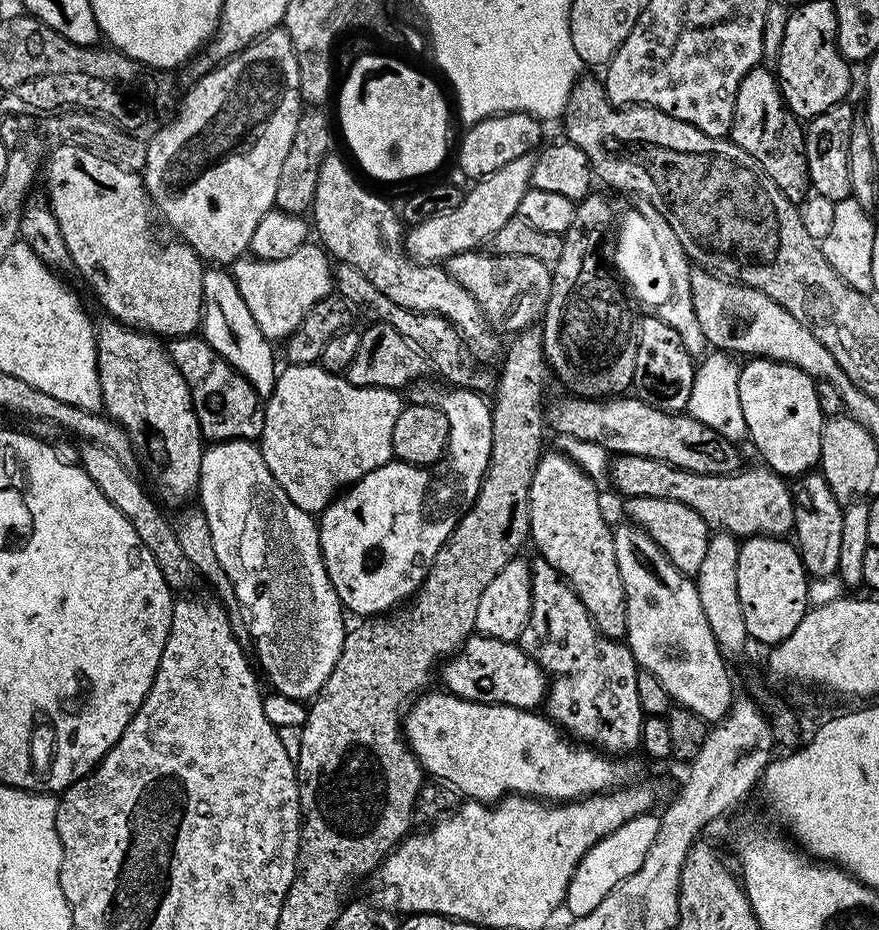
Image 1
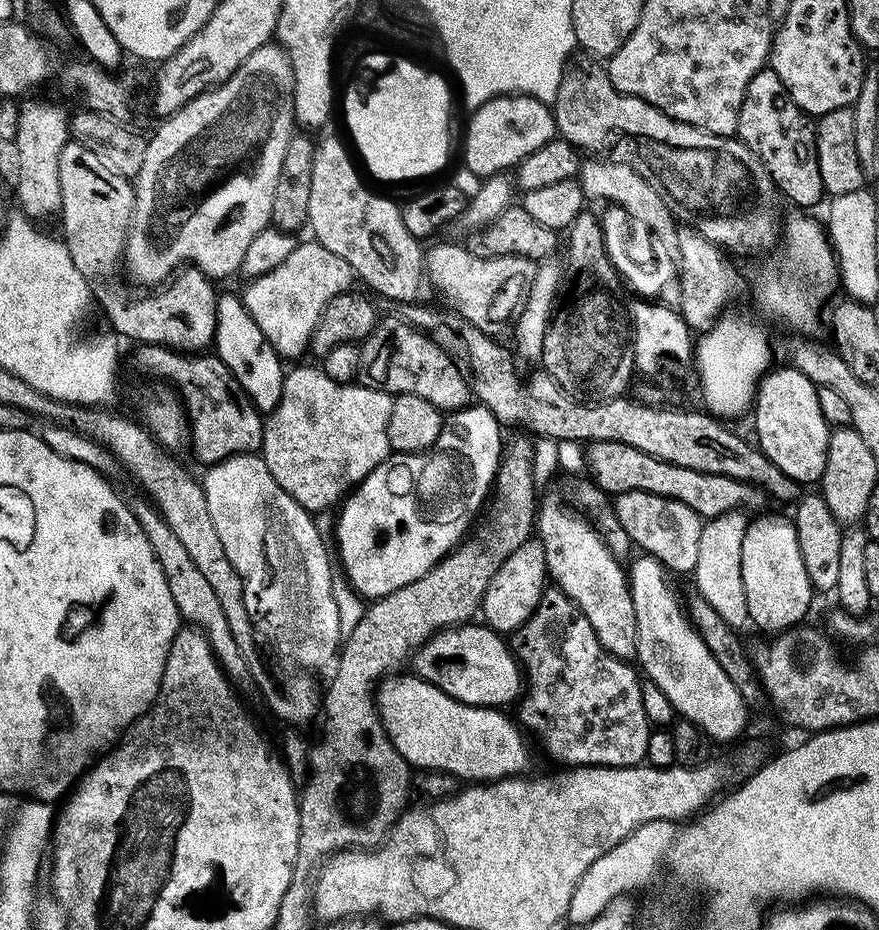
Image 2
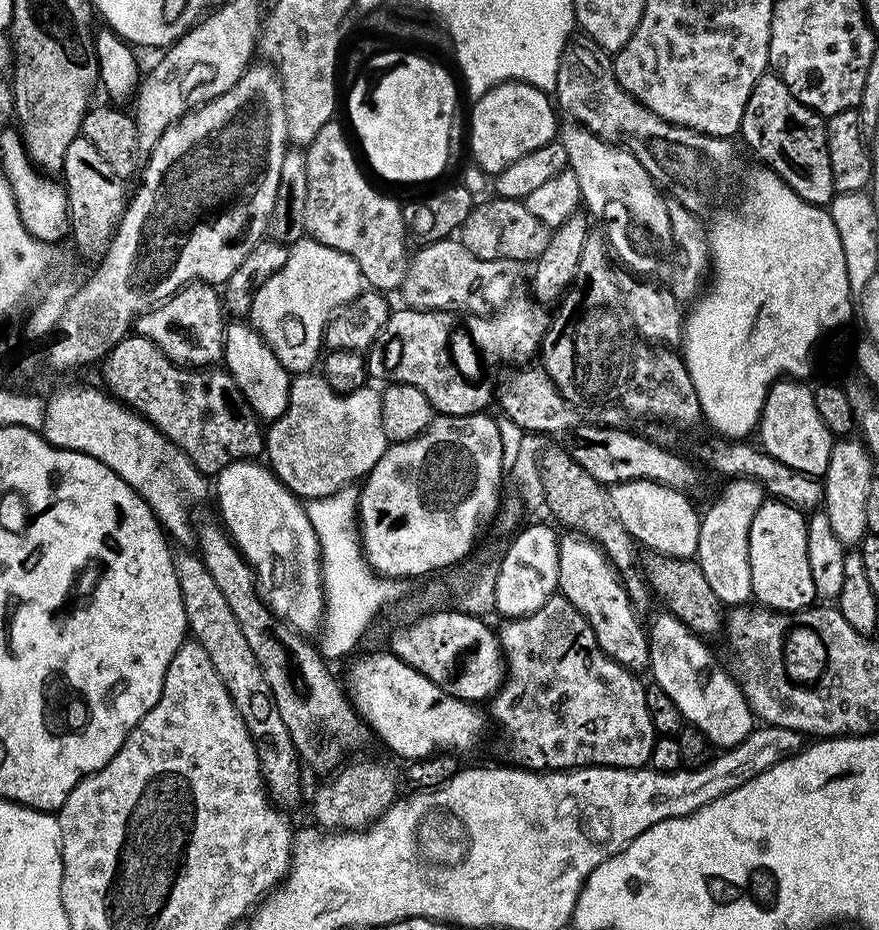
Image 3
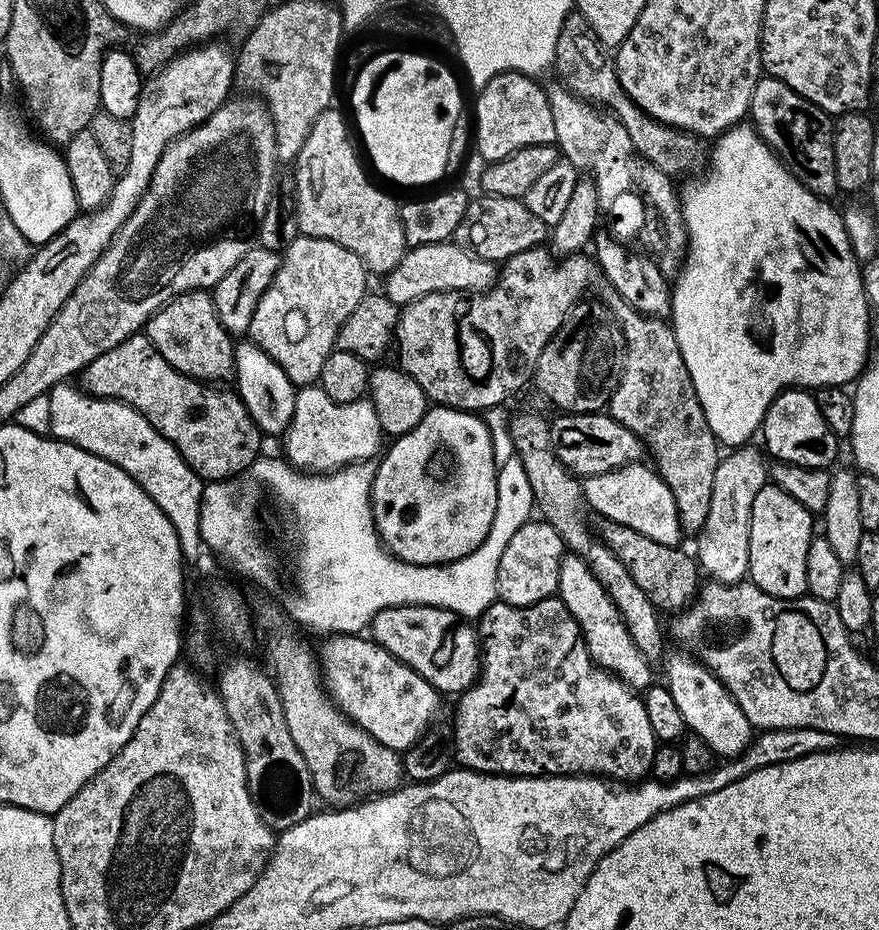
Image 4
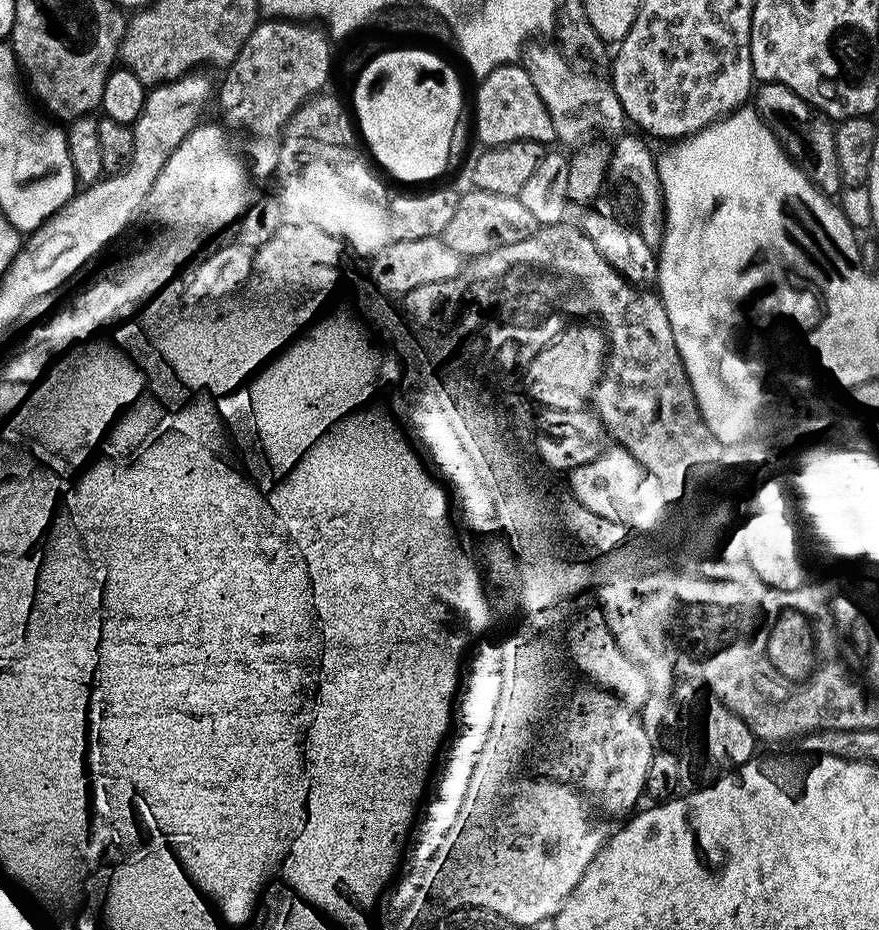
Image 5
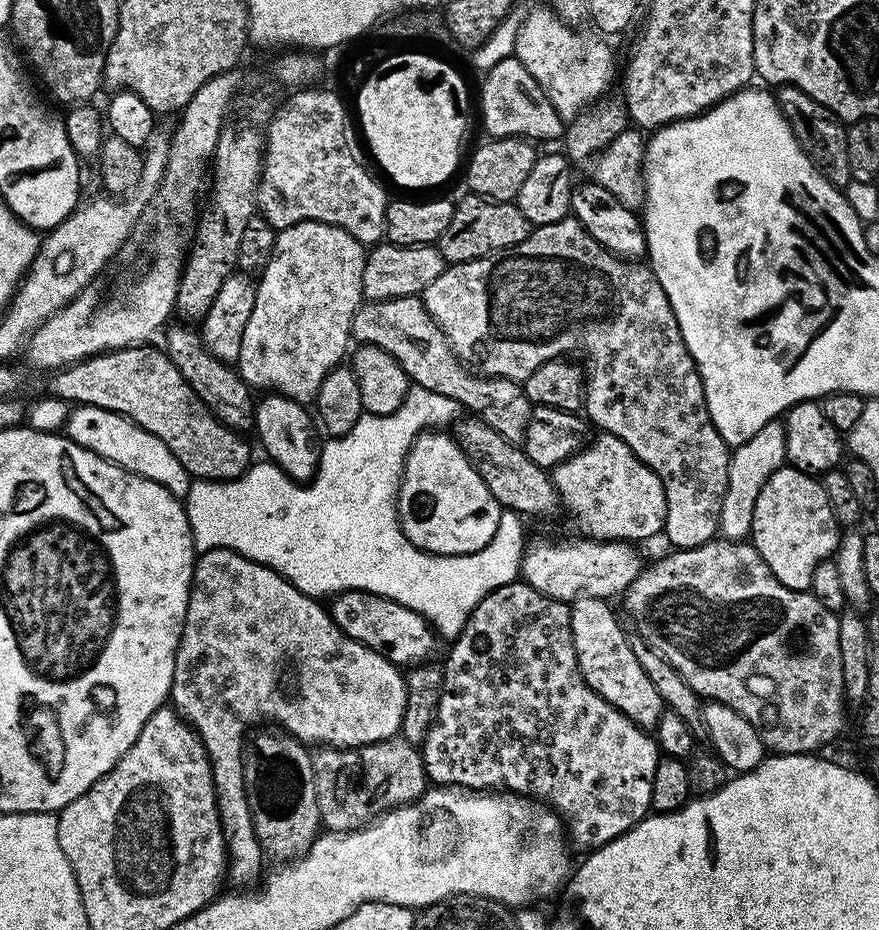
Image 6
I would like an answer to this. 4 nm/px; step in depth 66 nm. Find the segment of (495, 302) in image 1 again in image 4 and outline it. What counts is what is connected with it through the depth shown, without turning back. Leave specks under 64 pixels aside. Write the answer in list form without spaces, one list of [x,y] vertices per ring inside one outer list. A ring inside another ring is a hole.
[[[455,242],[431,244],[408,248],[398,266],[383,277],[382,292],[397,306],[403,306],[440,291],[480,294],[495,284],[497,275],[498,268],[493,261],[483,260]]]

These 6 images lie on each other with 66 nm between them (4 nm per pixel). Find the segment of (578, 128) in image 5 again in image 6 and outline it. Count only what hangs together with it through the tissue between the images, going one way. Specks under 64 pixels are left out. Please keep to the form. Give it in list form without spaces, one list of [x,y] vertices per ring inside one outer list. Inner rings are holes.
[[[544,6],[544,8],[536,8],[532,13],[529,14],[528,17],[523,21],[522,19],[519,21],[517,30],[516,30],[516,51],[514,53],[515,58],[518,62],[522,62],[522,66],[526,66],[526,70],[530,70],[530,75],[534,78],[534,82],[538,82],[538,86],[542,86],[542,90],[546,94],[546,98],[550,98],[550,102],[554,106],[554,110],[558,110],[558,114],[564,119],[564,121],[569,122],[575,119],[580,112],[586,111],[592,104],[596,103],[605,95],[603,93],[607,90],[608,87],[612,84],[612,79],[617,79],[618,76],[618,64],[616,68],[616,60],[612,57],[612,48],[607,44],[604,39],[599,35],[591,36],[590,33],[584,32],[588,30],[581,30],[579,27],[567,24],[566,22],[562,22],[559,17],[556,16],[556,13],[552,11],[551,7]]]

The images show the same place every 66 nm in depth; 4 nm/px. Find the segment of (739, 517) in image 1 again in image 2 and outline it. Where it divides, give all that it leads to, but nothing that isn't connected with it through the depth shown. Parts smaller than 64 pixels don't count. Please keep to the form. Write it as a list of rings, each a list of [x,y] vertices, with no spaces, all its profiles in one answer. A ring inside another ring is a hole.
[[[622,442],[589,443],[586,448],[586,468],[589,473],[592,471],[591,479],[603,492],[607,492],[609,497],[615,498],[630,490],[642,490],[658,494],[662,498],[674,498],[690,506],[690,510],[694,510],[705,521],[718,518],[727,512],[756,508],[766,500],[765,493],[755,484],[726,478],[722,474],[690,470],[686,466],[674,466],[650,454],[642,454],[642,450],[634,450],[634,446],[626,446]]]

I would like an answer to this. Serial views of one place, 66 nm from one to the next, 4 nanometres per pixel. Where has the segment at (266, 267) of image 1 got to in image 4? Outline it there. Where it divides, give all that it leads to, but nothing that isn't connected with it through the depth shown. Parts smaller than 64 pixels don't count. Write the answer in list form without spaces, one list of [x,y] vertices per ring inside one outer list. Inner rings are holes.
[[[299,235],[283,253],[278,274],[262,294],[247,335],[297,386],[319,381],[326,358],[336,348],[340,327],[370,292],[368,267],[350,250],[328,239]]]

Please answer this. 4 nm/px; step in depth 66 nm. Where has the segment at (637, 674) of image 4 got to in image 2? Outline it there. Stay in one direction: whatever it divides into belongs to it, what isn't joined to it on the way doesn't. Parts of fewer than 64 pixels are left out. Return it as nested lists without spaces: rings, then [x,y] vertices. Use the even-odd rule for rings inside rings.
[[[548,496],[545,500],[543,497],[539,501],[534,528],[540,543],[544,545],[544,557],[551,583],[556,583],[555,587],[566,593],[574,601],[576,608],[582,610],[582,614],[586,614],[586,622],[594,626],[594,634],[598,642],[610,655],[620,660],[635,661],[638,646],[638,618],[634,614],[632,589],[628,583],[625,565],[617,560],[616,555],[604,544],[604,537],[592,527],[587,516],[581,514],[575,507],[567,508],[556,496]]]

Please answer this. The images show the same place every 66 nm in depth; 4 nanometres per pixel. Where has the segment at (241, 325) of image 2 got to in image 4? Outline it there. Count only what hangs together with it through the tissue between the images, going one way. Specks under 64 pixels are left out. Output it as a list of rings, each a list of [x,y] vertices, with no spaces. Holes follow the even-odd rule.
[[[240,342],[236,344],[236,370],[234,373],[235,391],[240,400],[246,406],[250,418],[260,428],[265,437],[276,436],[288,431],[290,422],[294,418],[294,402],[298,391],[297,385],[292,379],[270,358],[270,354],[263,352],[257,344],[251,342]]]

